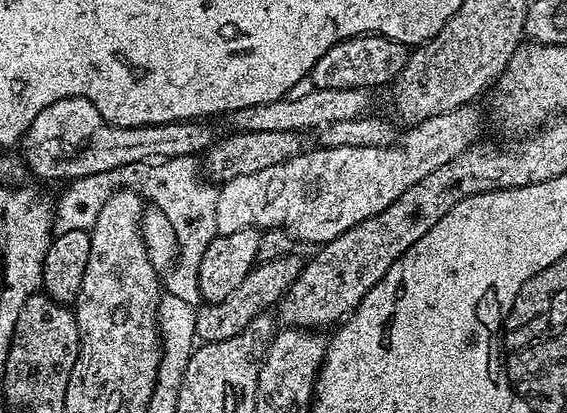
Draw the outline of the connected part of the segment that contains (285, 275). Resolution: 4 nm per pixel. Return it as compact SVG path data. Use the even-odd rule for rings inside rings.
M295 251L281 259L259 261L255 268L249 271L249 275L245 275L245 279L241 279L241 287L237 287L237 291L233 291L233 295L229 295L229 299L216 301L203 307L207 309L198 310L200 313L195 317L196 330L194 329L197 337L197 332L199 332L198 340L206 343L233 339L233 335L237 335L242 329L249 327L249 323L253 323L257 314L266 312L280 301L285 295L285 291L289 291L289 287L297 279L297 275L301 275L304 264L304 258L299 258L298 252Z

